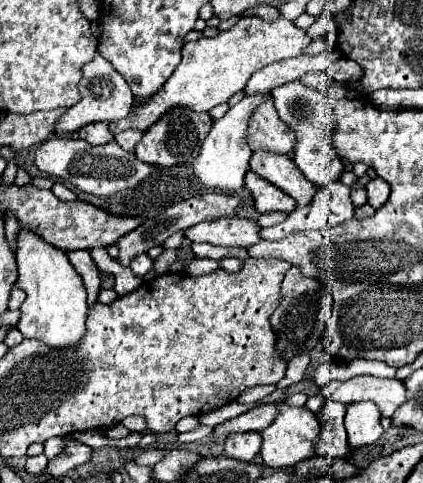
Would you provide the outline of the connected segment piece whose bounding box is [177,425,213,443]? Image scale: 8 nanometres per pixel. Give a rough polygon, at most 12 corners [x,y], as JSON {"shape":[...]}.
{"shape":[[200,425],[178,434],[181,443],[191,443],[208,437],[213,428]]}

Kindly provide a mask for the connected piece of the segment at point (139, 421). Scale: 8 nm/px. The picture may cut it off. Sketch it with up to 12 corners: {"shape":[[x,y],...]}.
{"shape":[[128,416],[122,424],[132,432],[146,430],[144,416]]}

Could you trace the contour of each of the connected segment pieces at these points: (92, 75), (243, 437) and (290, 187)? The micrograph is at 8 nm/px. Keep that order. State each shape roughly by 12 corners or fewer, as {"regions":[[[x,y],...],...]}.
{"regions":[[[100,54],[84,66],[76,106],[56,132],[126,118],[132,90]],[[258,432],[230,434],[224,442],[228,458],[250,462],[260,450]],[[256,150],[248,170],[298,202],[316,194],[284,154]]]}

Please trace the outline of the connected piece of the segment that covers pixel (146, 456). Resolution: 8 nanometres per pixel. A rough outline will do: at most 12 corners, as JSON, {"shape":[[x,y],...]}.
{"shape":[[162,450],[138,452],[136,464],[154,466],[164,458]]}

